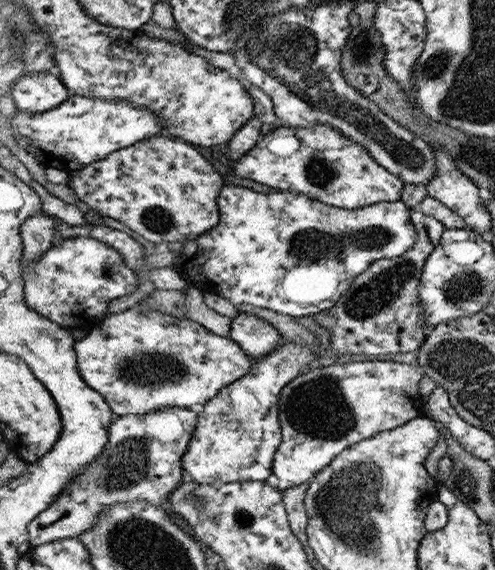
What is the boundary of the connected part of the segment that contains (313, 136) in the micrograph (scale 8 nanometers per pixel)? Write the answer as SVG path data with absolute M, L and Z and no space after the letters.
M319 124L313 128L277 127L274 131L261 137L245 157L235 161L232 175L243 177L274 187L281 192L295 192L311 196L335 207L357 209L381 202L396 202L402 198L402 189L406 185L399 176L387 171L369 156L369 152L358 143L353 143L339 130Z

